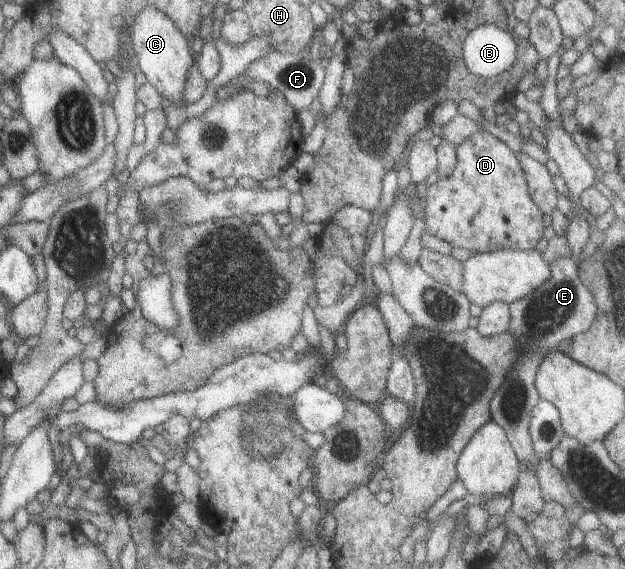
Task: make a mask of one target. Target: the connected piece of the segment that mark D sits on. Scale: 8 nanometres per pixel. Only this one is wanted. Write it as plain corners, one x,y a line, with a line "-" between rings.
479,130
455,147
453,154
454,164
449,175
437,178
437,182
427,186
425,194
422,194
422,198
425,199
424,232
451,245
455,244
455,238
459,236
459,228
465,228
473,239
478,239
478,232
487,230
489,242
500,249
532,250
543,237
543,216
529,197
523,172
514,156
515,152
501,140

